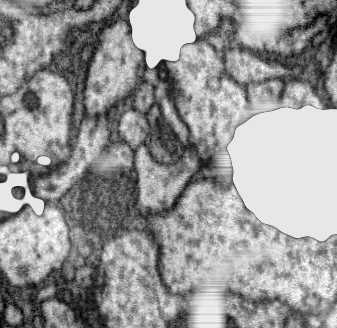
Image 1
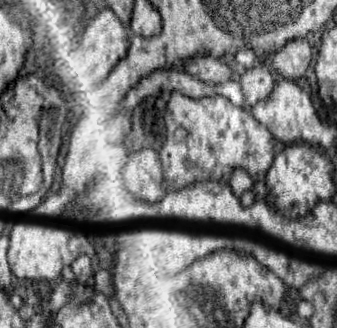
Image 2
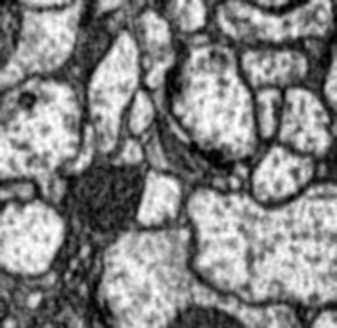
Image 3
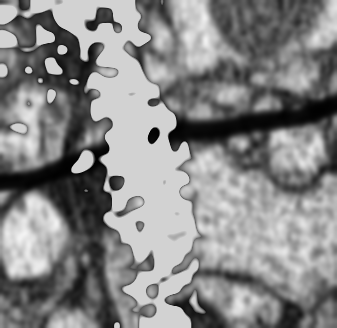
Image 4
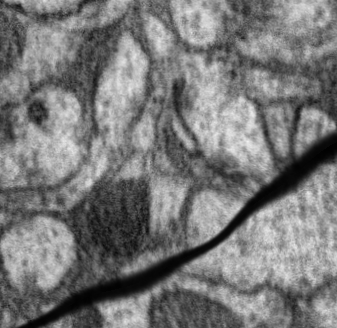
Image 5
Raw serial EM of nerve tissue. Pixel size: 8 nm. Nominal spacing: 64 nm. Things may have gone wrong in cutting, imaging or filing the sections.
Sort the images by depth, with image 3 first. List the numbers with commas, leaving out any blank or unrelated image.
3, 5, 1, 4, 2

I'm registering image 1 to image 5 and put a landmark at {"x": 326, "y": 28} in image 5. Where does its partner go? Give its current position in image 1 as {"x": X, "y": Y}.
{"x": 313, "y": 10}

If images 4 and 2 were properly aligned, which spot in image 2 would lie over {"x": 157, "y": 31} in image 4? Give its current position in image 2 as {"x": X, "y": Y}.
{"x": 148, "y": 17}

